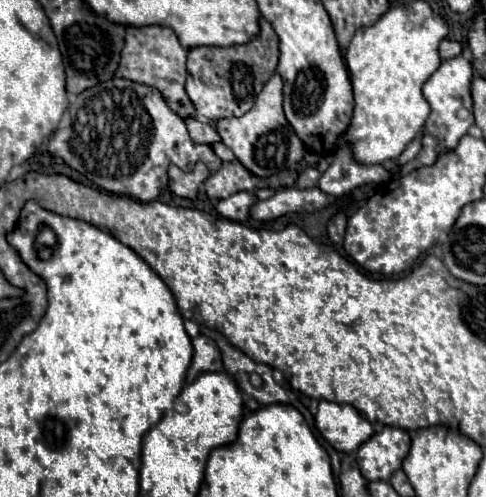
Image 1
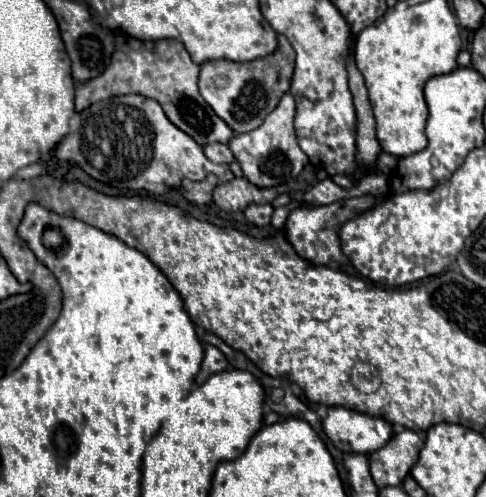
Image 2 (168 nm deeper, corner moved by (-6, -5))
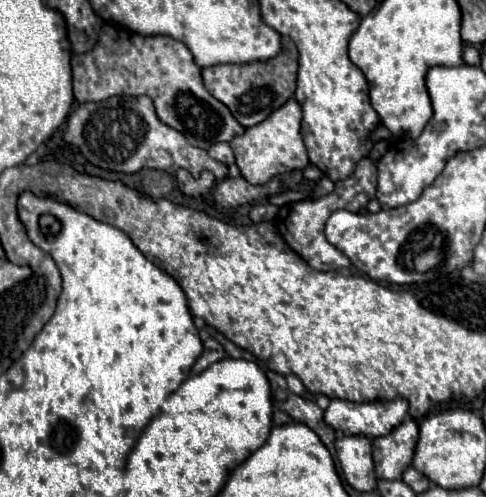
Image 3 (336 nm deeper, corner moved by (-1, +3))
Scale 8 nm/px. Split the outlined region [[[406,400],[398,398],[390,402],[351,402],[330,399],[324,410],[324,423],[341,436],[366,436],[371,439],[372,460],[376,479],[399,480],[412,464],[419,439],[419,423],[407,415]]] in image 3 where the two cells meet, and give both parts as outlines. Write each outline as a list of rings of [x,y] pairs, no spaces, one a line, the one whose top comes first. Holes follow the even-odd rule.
[[[330,399],[324,410],[324,423],[341,436],[366,436],[369,439],[386,436],[399,426],[408,413],[406,400],[390,402],[351,402]]]
[[[405,417],[390,434],[371,441],[376,479],[399,480],[412,464],[419,439],[419,423]]]

